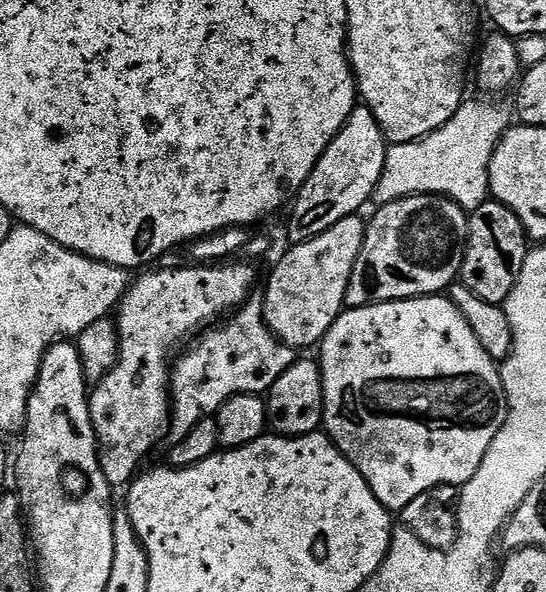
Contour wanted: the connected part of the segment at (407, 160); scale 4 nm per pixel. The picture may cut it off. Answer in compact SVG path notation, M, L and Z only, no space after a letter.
M465 100L458 108L458 112L454 112L454 116L446 120L446 124L442 124L442 128L426 135L419 142L398 142L389 145L382 176L374 188L371 201L376 202L377 207L382 207L394 200L408 198L411 194L441 194L443 198L454 200L469 212L478 209L486 202L490 196L488 165L500 138L509 130L510 121L507 112L492 103L495 101L484 101L488 102Z

